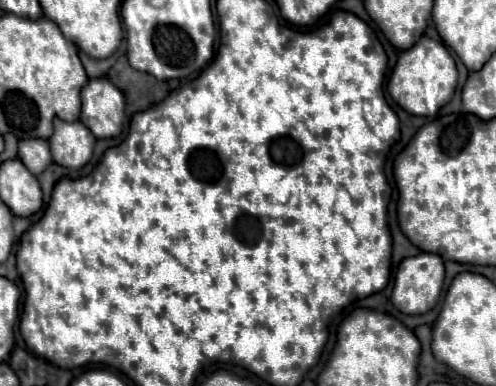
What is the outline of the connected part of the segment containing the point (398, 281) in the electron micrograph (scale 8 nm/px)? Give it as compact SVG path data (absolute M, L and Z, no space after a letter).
M419 252L417 256L409 256L399 264L395 272L391 302L403 314L425 314L437 304L443 288L443 280L445 280L445 266L441 256L431 252Z

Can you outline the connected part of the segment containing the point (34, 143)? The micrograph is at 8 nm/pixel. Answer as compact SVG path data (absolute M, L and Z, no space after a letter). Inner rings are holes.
M29 138L19 142L19 160L33 172L35 176L41 174L51 164L49 144L43 138Z

